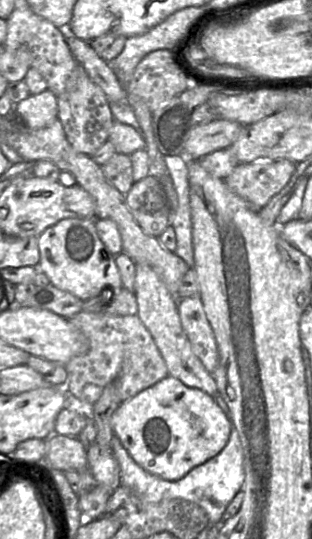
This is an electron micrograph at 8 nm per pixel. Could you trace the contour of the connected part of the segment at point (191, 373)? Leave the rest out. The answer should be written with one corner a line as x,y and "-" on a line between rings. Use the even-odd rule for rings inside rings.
136,264
134,294
137,301
137,315
159,350
168,375
178,379
187,387
200,389
210,397
215,397
218,394
217,385
212,374
205,369
191,349
181,326
176,297
168,291
156,272
145,264

